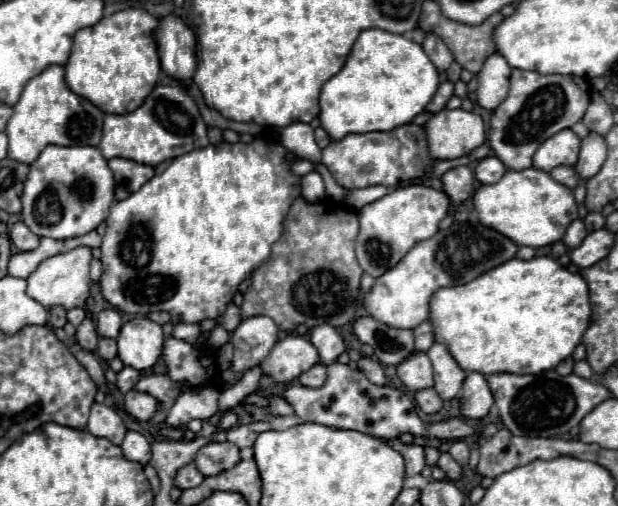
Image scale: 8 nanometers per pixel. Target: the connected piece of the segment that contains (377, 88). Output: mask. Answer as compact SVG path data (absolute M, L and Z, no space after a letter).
M380 28L364 30L344 68L332 76L320 92L320 124L332 140L350 132L386 132L412 122L434 98L440 74L420 44Z

